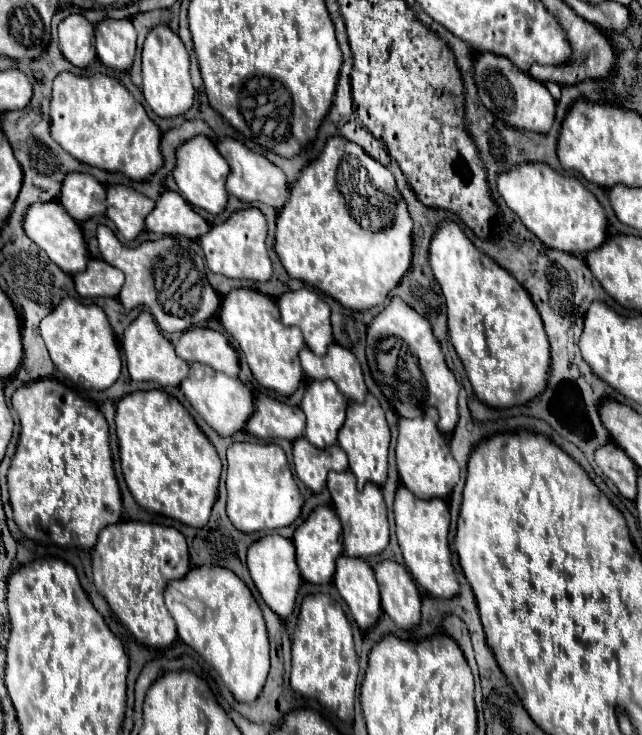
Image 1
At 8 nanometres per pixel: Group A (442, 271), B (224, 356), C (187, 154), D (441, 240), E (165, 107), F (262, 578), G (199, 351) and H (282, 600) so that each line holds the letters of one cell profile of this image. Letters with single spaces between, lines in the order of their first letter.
A D
B G
C
E
F H

